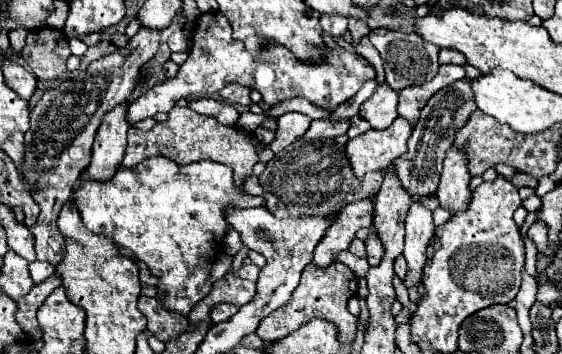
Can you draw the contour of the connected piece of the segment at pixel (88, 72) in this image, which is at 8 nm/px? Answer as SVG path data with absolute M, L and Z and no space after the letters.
M140 27L126 49L112 51L102 59L82 65L70 73L68 79L62 81L56 89L48 89L30 111L30 129L26 133L20 177L24 181L24 187L28 187L32 193L32 199L40 205L38 225L32 227L38 261L48 261L52 265L58 265L62 261L66 239L58 231L56 223L60 209L72 197L72 189L76 187L80 173L90 163L92 143L102 117L130 97L132 89L136 87L140 67L158 51L160 33L162 31Z

